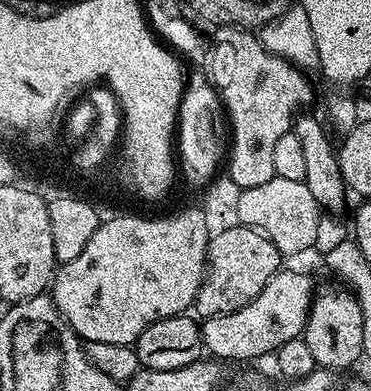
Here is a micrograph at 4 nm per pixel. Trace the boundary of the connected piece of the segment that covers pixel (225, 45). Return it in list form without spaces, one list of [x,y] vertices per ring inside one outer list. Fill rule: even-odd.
[[[221,27],[214,33],[207,52],[207,76],[220,93],[231,126],[227,174],[241,190],[257,191],[274,180],[275,143],[292,130],[304,110],[301,108],[312,103],[313,85],[292,62],[269,53],[260,36],[232,27]]]

